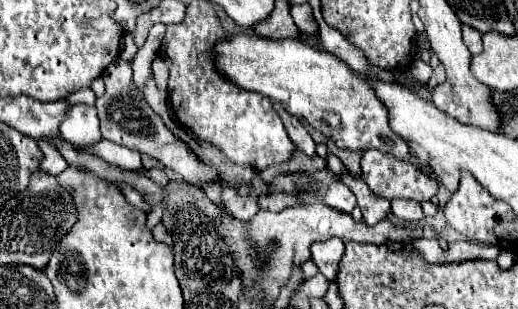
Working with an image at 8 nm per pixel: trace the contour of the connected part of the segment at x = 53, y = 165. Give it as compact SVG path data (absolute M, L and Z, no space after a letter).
M53 135L53 137L41 137L41 139L37 141L37 143L39 143L39 149L41 149L43 155L45 155L41 169L43 169L45 173L49 173L49 175L59 175L61 171L65 171L65 169L69 167L67 161L63 159L63 155L59 153L57 145L55 145L57 139L61 139L61 137L59 137L59 135Z

